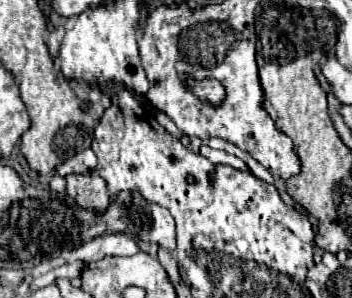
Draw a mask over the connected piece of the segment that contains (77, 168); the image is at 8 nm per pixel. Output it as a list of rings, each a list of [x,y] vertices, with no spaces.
[[[84,149],[82,153],[74,155],[70,161],[64,161],[56,169],[56,173],[66,177],[70,173],[90,173],[90,171],[94,171],[94,167],[96,167],[96,155],[94,155],[94,151],[92,149]]]

